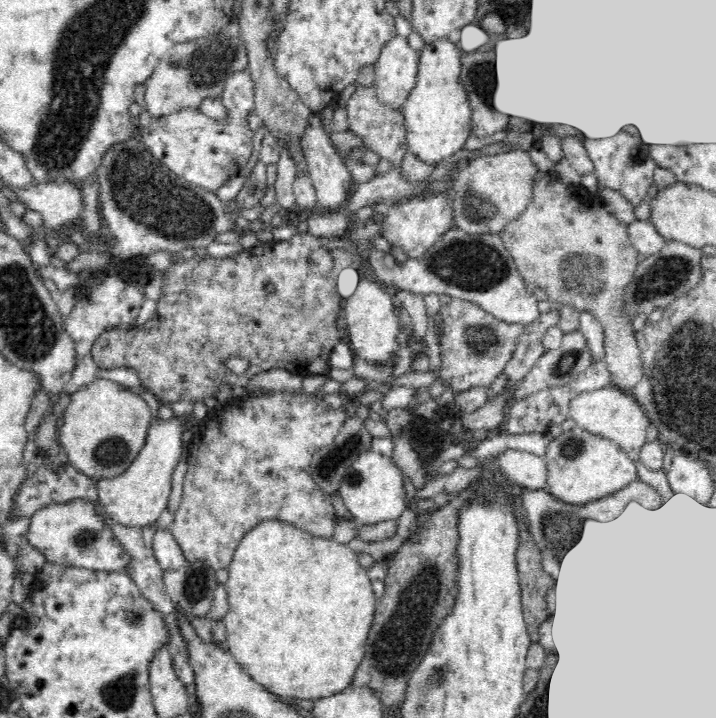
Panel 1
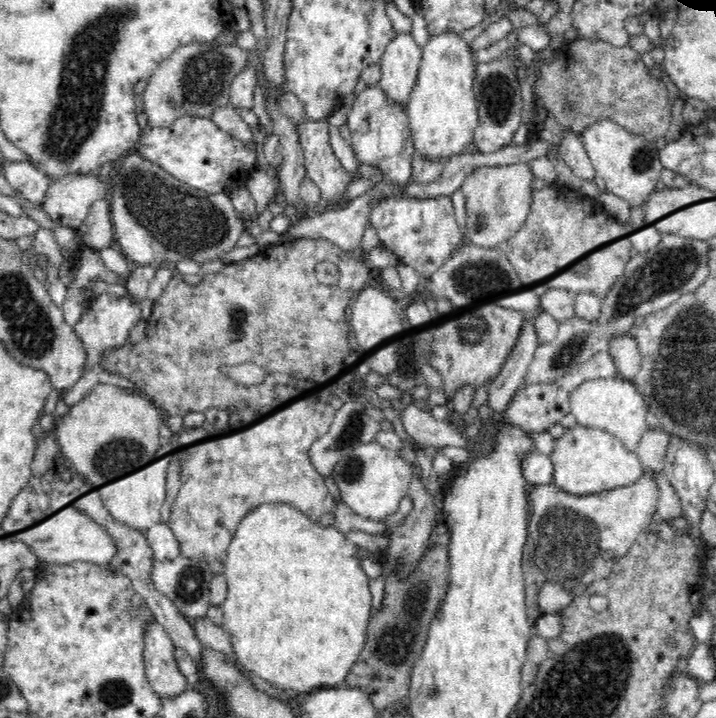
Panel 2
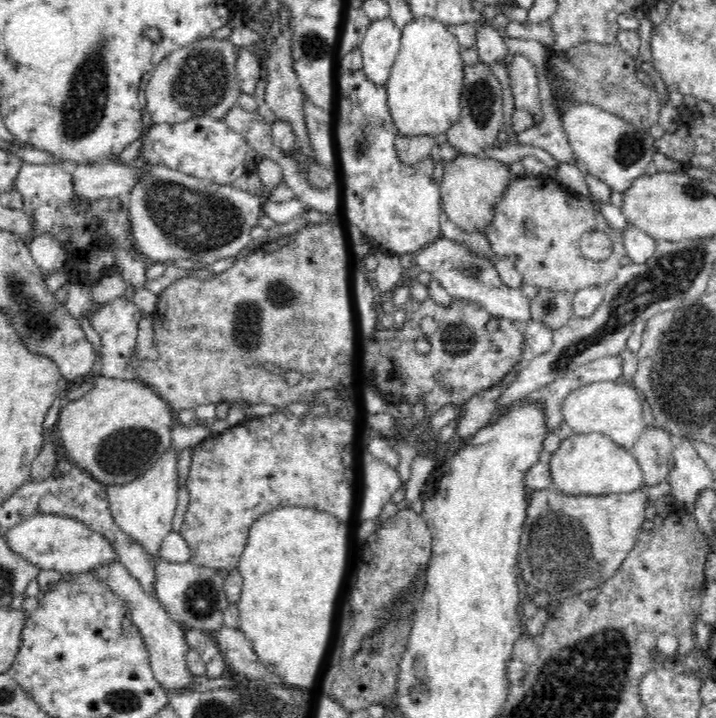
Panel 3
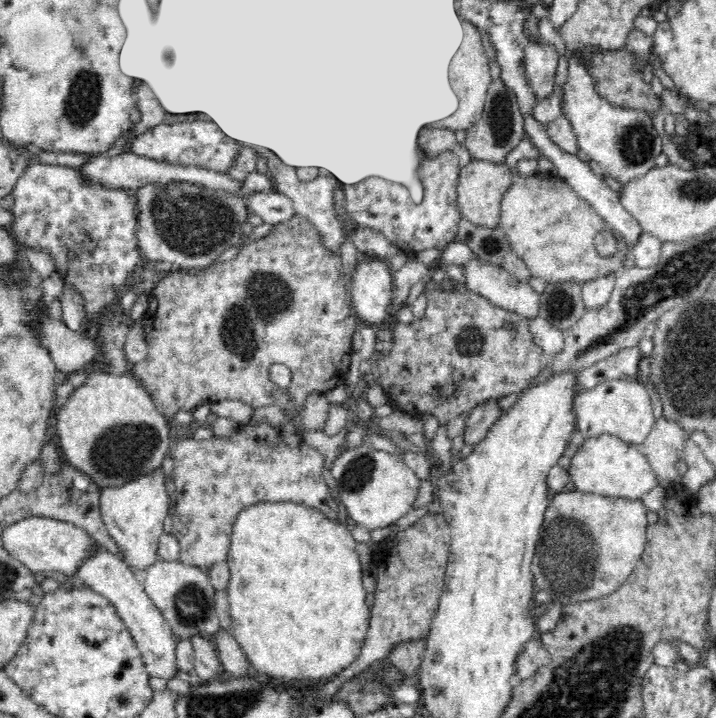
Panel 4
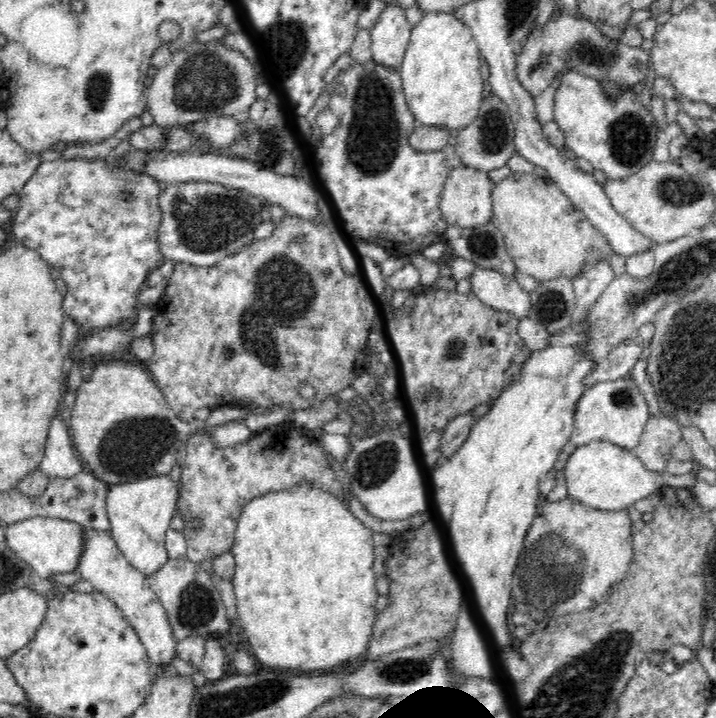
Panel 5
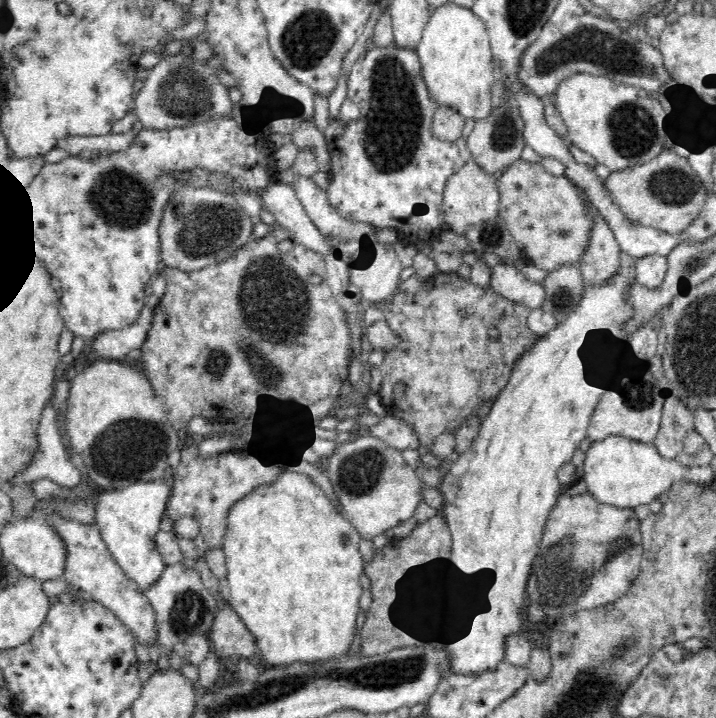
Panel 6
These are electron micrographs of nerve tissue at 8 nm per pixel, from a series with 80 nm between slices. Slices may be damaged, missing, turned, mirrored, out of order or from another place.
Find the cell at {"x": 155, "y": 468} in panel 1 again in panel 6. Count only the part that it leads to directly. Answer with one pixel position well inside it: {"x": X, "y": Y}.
{"x": 129, "y": 519}

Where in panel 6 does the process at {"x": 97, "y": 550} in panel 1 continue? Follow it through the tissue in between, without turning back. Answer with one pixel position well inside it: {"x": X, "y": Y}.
{"x": 35, "y": 546}

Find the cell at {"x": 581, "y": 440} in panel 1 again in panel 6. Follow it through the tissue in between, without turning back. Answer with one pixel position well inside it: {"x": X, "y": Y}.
{"x": 621, "y": 472}

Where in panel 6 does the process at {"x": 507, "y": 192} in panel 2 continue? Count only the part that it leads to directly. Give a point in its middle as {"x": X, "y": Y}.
{"x": 472, "y": 196}

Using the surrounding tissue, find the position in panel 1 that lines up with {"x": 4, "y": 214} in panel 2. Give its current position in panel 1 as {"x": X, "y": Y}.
{"x": 2, "y": 210}

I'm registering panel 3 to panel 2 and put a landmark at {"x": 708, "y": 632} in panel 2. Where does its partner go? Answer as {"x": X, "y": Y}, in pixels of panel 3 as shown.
{"x": 703, "y": 635}

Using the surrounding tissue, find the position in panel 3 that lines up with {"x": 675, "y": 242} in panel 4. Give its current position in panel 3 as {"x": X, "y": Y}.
{"x": 669, "y": 242}

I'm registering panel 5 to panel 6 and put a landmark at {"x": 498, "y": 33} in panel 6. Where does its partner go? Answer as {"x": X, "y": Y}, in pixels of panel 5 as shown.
{"x": 489, "y": 37}

